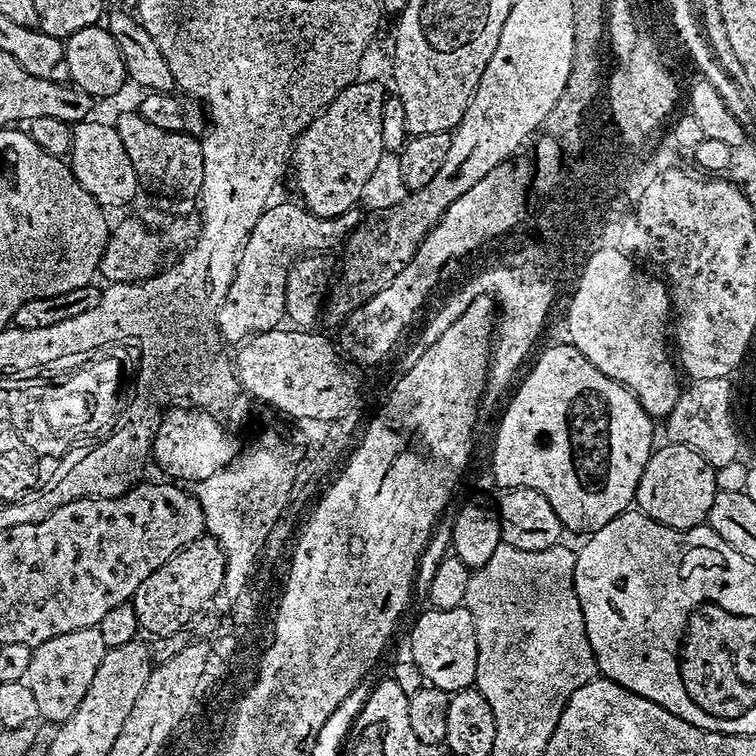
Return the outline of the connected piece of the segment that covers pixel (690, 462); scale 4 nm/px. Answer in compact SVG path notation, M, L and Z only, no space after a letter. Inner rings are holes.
M664 442L646 462L634 504L645 516L668 528L698 528L707 521L717 491L716 468L702 453L685 444Z

